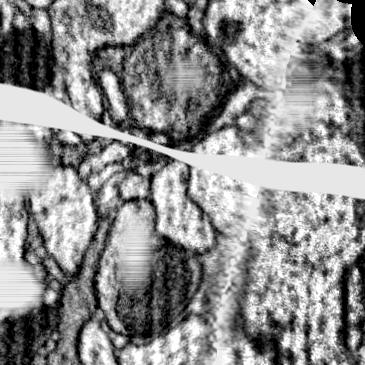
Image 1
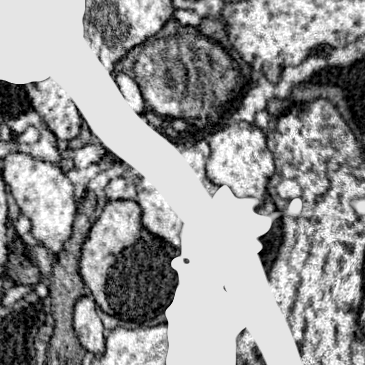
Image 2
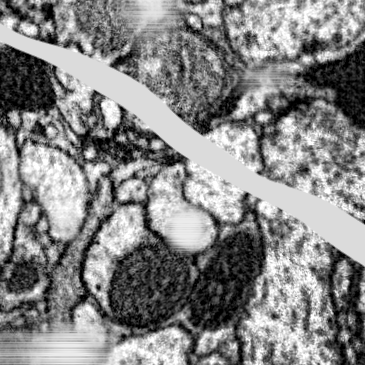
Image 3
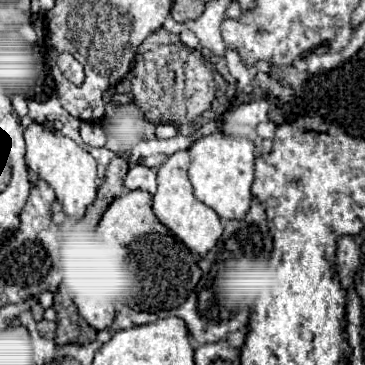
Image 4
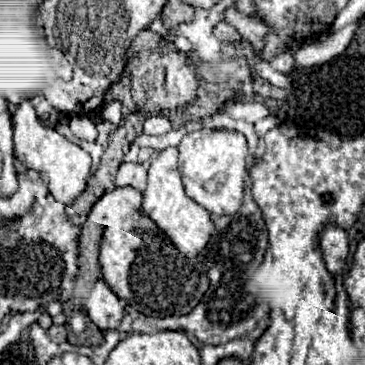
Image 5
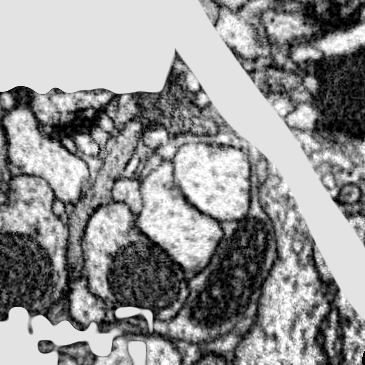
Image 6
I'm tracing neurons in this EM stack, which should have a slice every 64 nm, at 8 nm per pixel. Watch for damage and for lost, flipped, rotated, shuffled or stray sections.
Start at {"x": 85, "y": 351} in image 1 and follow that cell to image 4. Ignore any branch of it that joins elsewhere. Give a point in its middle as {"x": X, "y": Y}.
{"x": 95, "y": 307}

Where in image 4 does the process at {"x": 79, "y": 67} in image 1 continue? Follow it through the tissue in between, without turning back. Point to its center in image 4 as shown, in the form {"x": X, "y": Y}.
{"x": 104, "y": 11}

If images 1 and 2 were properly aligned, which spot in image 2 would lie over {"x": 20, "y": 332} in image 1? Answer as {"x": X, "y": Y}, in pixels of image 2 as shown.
{"x": 20, "y": 321}

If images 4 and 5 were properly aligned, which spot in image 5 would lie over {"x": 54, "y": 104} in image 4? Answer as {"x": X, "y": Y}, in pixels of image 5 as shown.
{"x": 44, "y": 100}

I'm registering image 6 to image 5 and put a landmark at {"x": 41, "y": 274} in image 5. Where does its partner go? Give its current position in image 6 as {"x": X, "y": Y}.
{"x": 27, "y": 273}

